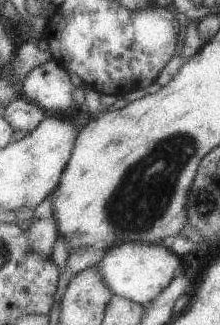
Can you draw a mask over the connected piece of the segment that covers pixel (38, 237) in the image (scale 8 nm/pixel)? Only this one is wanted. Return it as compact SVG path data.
M50 196L34 208L34 215L28 223L30 225L26 233L33 252L39 256L50 258L53 245L60 236Z

